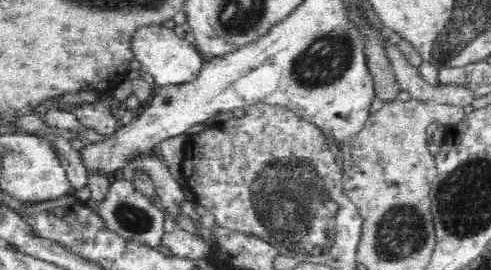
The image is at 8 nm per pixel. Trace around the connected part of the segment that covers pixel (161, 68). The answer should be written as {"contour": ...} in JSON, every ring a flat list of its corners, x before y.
{"contour":[[152,24,152,26,140,28,132,38,132,50,134,51,133,58,142,64,145,75,152,74,155,83,161,87,194,82,200,76,200,70,206,62,195,45,180,38,173,29,164,25]]}

